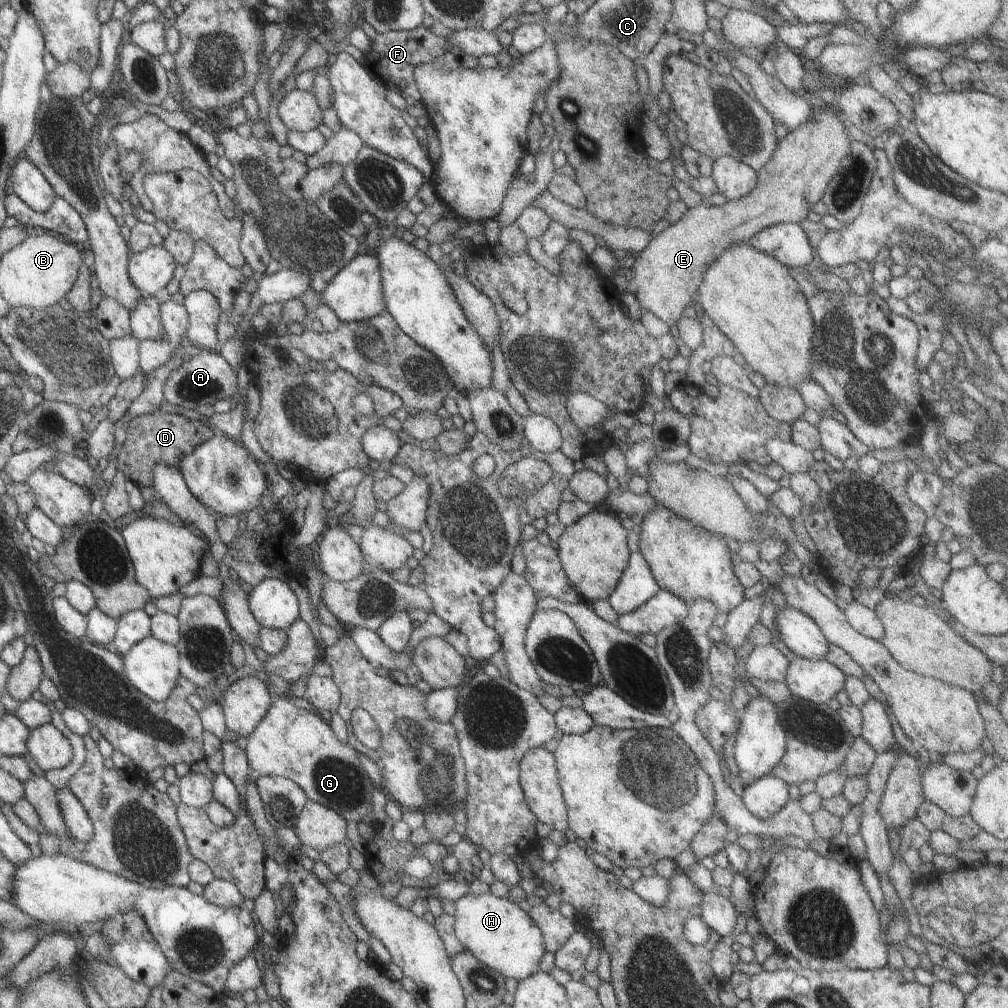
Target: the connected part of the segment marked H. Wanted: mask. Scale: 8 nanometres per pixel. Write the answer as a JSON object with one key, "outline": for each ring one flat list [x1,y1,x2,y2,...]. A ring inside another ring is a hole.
{"outline":[[489,892,465,893,454,902,453,934,481,964,496,970,503,978,516,981,538,970,539,959,544,953,543,939,529,915,517,904]]}

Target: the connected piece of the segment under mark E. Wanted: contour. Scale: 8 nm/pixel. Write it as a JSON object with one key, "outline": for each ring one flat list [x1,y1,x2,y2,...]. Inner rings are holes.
{"outline":[[832,103,813,107,813,113,797,128,790,130,778,140,775,150,769,160,756,172,758,176,755,186,745,196,722,205,695,205,689,207,676,223,660,233,653,234,647,246,635,256,635,262,630,267,633,280,633,296,640,308,654,314,665,324,675,324,682,315,685,306,692,305,696,298,697,287,702,279,704,269,711,264,727,247,746,241,761,229,775,223,799,223,806,218,813,204,820,200,827,183,839,172,841,159,850,151,849,143,853,141,847,136,847,131,840,119,838,108]]}

